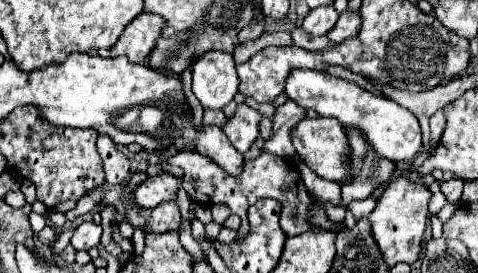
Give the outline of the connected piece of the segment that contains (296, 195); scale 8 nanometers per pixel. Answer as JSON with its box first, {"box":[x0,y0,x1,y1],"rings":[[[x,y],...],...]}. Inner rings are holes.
{"box":[168,151,318,239],"rings":[[[178,151],[174,157],[168,159],[168,163],[170,165],[178,165],[184,171],[184,183],[182,183],[182,187],[184,187],[184,191],[188,193],[188,197],[192,201],[202,203],[202,205],[222,203],[222,205],[230,207],[230,211],[234,215],[240,217],[241,225],[240,229],[238,229],[238,239],[244,239],[249,234],[250,225],[248,219],[246,219],[246,211],[260,197],[272,197],[272,199],[282,201],[280,227],[282,227],[282,231],[286,235],[300,235],[304,231],[318,229],[318,227],[312,227],[308,223],[310,215],[316,213],[316,201],[310,197],[306,185],[302,183],[300,173],[286,159],[280,159],[278,155],[262,153],[254,161],[246,161],[244,173],[240,177],[226,175],[216,163],[212,163],[212,159],[208,159],[206,155],[200,155],[196,151]]]}

